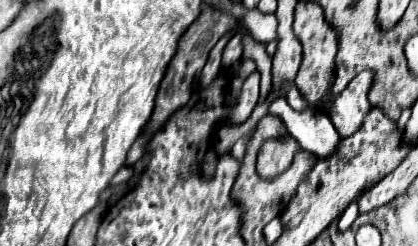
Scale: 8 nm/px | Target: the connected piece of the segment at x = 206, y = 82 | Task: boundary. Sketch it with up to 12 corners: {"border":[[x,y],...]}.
{"border":[[228,32],[213,47],[199,86],[209,86],[221,68],[222,51],[234,35]]}

